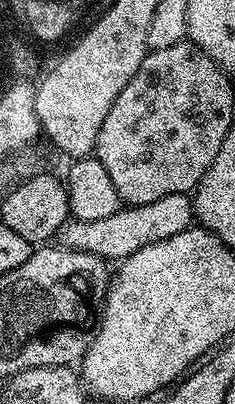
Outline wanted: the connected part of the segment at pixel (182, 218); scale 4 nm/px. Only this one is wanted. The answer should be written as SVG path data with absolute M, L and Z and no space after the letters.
M168 195L159 197L159 201L151 201L151 205L122 206L120 211L111 213L111 217L102 217L99 221L73 219L61 228L59 239L72 251L86 251L106 261L120 261L147 245L183 233L194 219L193 200L189 195Z

